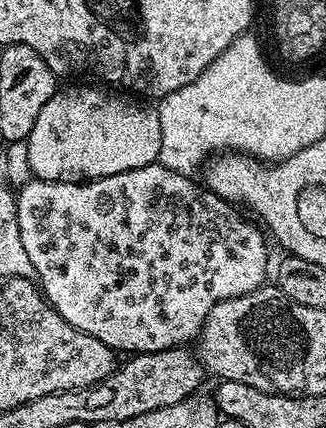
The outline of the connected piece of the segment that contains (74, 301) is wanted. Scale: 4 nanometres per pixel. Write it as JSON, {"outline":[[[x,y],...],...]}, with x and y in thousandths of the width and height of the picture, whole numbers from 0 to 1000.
{"outline":[[[475,376],[460,388],[365,402],[325,416],[288,416],[282,425],[147,425],[129,416],[101,416],[49,446],[58,551],[71,551],[71,579],[83,586],[95,617],[107,617],[107,650],[126,685],[169,720],[169,729],[181,729],[181,738],[206,748],[206,757],[218,757],[233,771],[267,776],[267,785],[291,785],[291,794],[316,794],[316,804],[328,804],[353,822],[396,818],[383,822],[414,829],[528,818],[564,811],[607,787],[632,738],[675,703],[782,682],[816,666],[822,650],[813,647],[822,640],[828,647],[831,640],[828,568],[819,561],[813,568],[798,542],[736,500],[742,493],[718,474],[687,472],[638,435],[613,423],[589,425],[592,421],[583,409],[552,407],[494,386],[491,376]]]}

